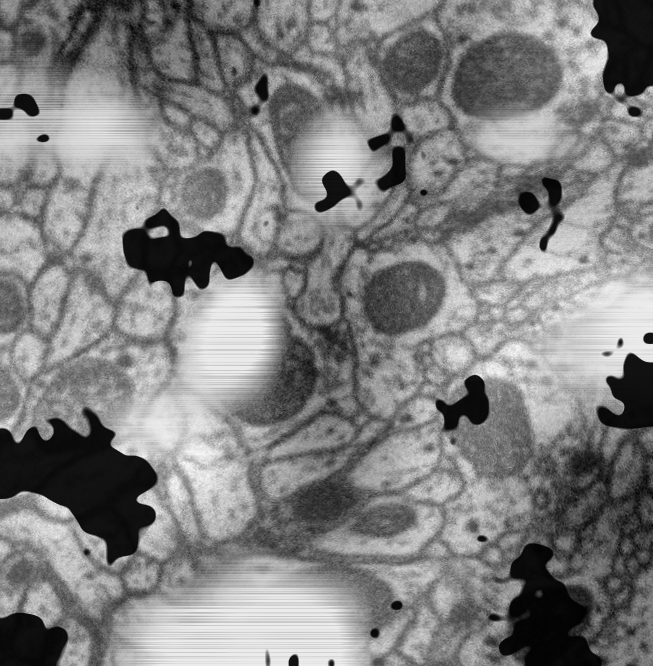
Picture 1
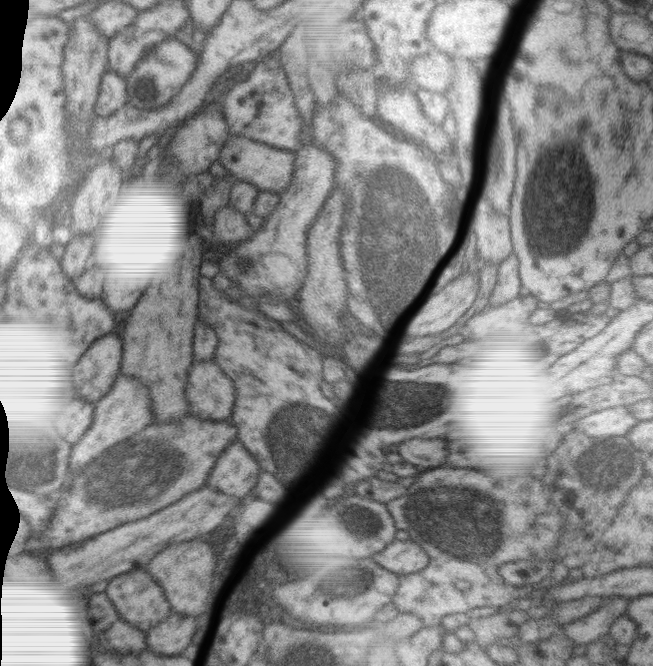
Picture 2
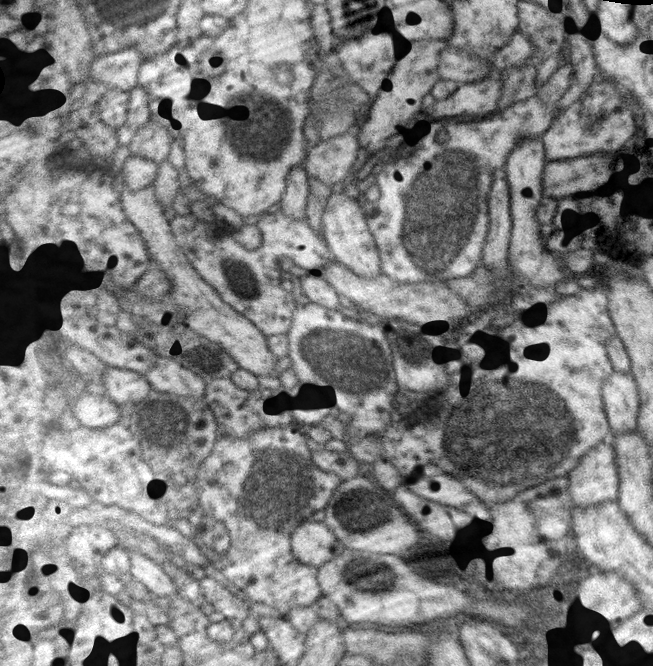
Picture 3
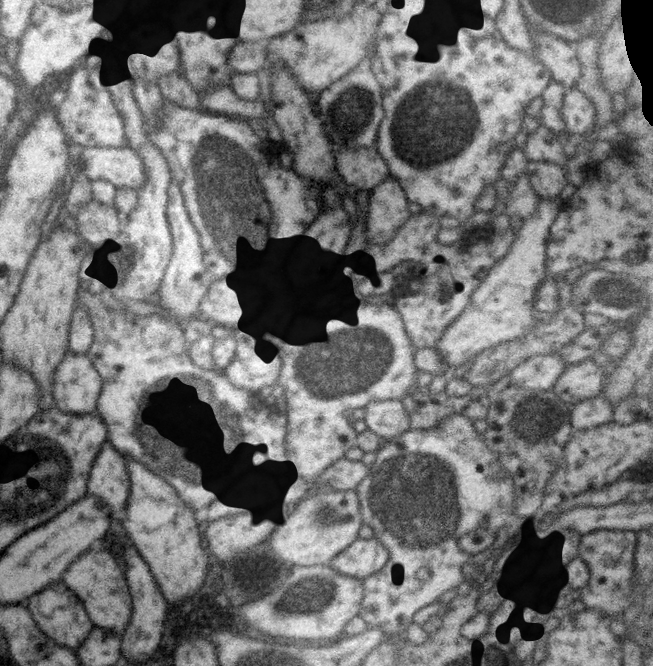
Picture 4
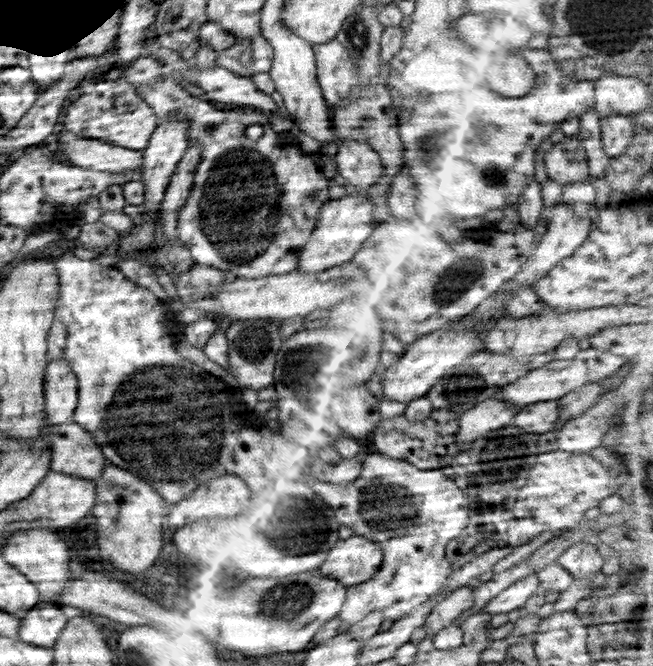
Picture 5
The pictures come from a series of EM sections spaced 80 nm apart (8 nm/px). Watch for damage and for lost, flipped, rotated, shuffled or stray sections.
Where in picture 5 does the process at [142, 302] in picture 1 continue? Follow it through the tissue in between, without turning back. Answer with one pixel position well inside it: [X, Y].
[60, 395]

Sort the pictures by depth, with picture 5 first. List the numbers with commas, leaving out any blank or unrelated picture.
5, 3, 2, 4, 1

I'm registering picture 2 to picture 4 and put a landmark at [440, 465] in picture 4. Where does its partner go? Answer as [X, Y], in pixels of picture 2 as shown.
[486, 496]

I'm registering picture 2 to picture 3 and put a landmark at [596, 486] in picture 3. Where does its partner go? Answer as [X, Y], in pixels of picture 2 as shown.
[233, 473]

